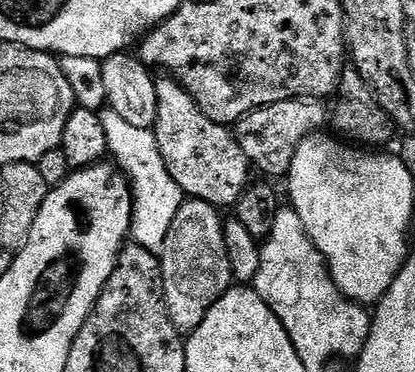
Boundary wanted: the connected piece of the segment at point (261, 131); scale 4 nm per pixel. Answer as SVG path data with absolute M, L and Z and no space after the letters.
M290 98L277 104L269 104L249 112L244 118L234 123L233 133L237 144L241 144L241 152L251 162L260 175L268 179L286 179L291 172L293 156L309 135L322 131L329 122L329 106L321 98Z

